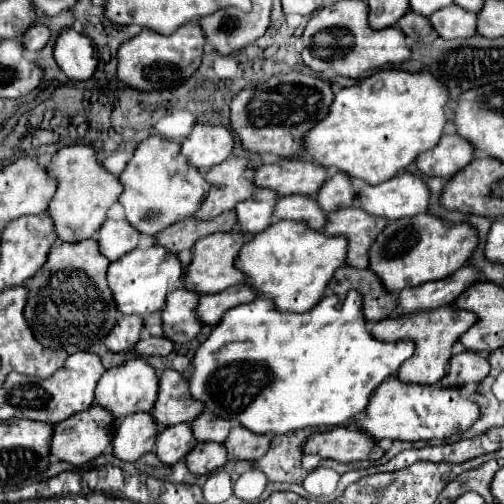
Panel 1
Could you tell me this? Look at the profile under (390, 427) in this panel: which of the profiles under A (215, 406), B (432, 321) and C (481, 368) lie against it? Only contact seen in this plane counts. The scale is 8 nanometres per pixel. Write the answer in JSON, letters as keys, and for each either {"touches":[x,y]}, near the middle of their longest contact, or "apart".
{"A":{"touches":[376,389]},"B":{"touches":[415,382]},"C":{"touches":[451,385]}}

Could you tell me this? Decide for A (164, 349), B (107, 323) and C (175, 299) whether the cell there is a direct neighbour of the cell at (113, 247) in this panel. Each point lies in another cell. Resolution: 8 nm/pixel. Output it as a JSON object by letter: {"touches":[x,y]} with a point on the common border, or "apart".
{"A":"apart","B":{"touches":[100,250]},"C":"apart"}

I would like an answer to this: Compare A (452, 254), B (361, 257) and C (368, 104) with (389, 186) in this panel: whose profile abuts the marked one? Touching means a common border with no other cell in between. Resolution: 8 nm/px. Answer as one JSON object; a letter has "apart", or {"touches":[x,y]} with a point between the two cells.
{"A":{"touches":[407,217]},"B":{"touches":[372,214]},"C":{"touches":[384,181]}}

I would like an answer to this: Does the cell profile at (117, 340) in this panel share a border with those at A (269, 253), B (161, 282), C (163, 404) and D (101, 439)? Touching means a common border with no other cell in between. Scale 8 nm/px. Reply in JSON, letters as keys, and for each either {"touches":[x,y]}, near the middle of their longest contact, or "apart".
{"A":"apart","B":{"touches":[134,314]},"C":"apart","D":"apart"}

